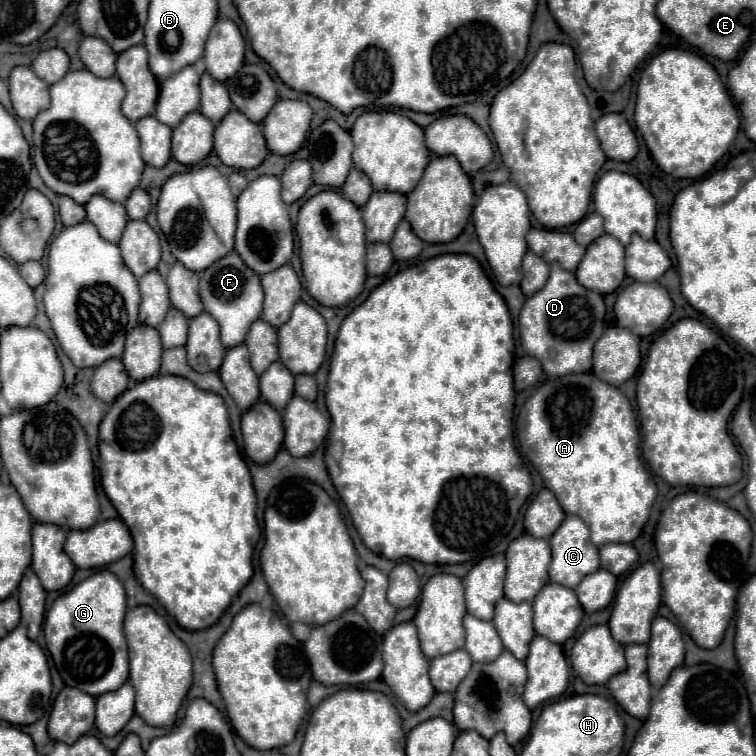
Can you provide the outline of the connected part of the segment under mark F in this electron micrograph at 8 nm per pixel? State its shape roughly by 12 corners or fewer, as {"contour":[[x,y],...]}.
{"contour":[[233,251],[201,273],[205,311],[229,349],[261,315],[263,289]]}

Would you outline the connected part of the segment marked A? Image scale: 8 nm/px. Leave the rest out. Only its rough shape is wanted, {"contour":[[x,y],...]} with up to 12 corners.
{"contour":[[593,373],[545,381],[523,455],[593,545],[639,537],[657,485],[633,407]]}

